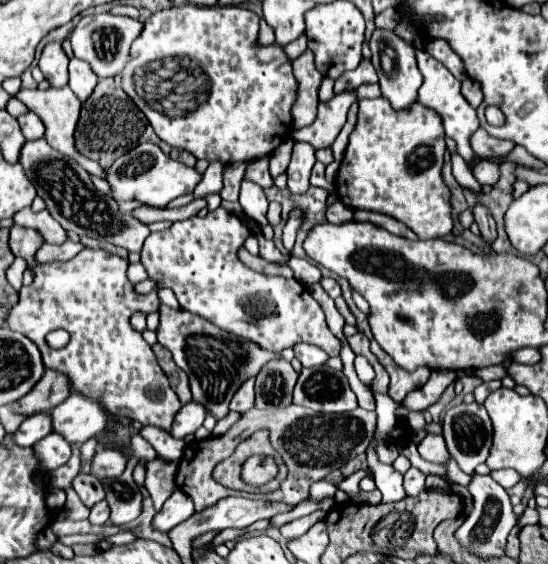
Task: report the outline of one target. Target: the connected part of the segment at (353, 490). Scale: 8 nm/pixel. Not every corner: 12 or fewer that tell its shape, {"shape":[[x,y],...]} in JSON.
{"shape":[[357,471],[343,479],[339,489],[349,493],[349,499],[359,493],[359,479],[367,473]]}

